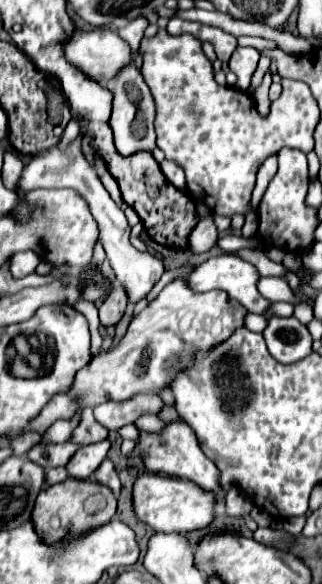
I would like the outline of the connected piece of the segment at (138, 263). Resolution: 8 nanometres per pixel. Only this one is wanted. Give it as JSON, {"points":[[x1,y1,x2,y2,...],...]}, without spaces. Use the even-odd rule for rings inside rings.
{"points":[[80,132,78,138,72,140,64,150,54,146,52,150,46,150,44,154,38,154,36,158,32,158,20,174,18,190,28,192,28,190,36,190,36,188,72,188,74,192,78,192,86,200,92,216,98,222,100,242,104,246,108,262,116,274,116,280,124,286,130,302,140,302,164,274,164,262,158,256,154,256,150,252,140,252,130,244,130,240,128,240,130,224,128,224,124,212,120,210,120,206,110,198,108,190,102,186,94,168,84,158,82,136,84,134]]}

